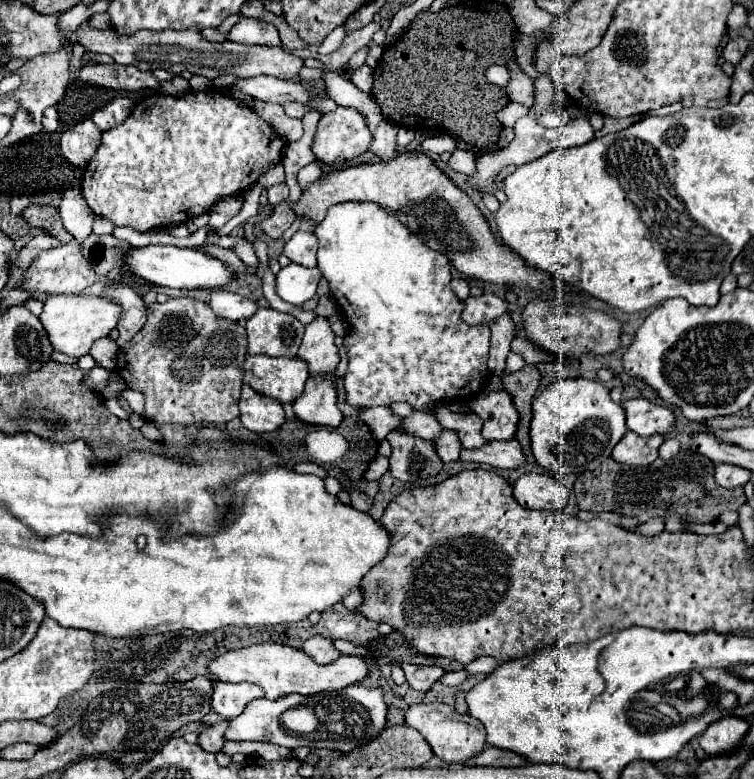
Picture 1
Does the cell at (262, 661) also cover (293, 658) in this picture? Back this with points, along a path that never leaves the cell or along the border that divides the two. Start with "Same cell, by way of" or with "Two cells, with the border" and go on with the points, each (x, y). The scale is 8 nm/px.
Same cell, by way of (279, 664)

